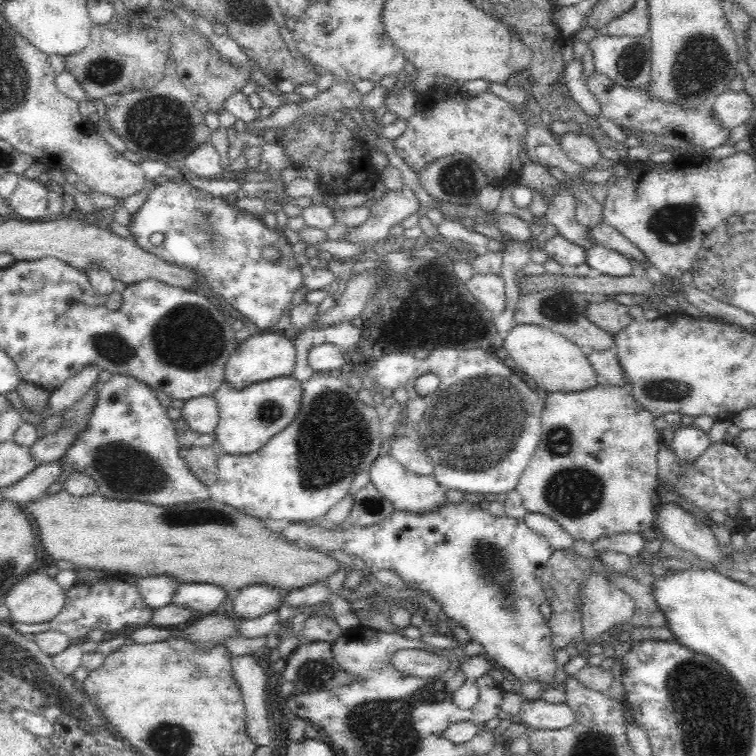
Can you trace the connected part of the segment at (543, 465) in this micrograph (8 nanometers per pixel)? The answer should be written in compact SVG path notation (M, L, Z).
M612 383L607 384L596 384L593 387L587 388L586 390L579 390L579 391L556 391L547 394L547 400L545 402L545 407L542 413L542 426L541 426L541 437L538 443L538 448L536 448L534 454L531 456L524 472L519 476L517 486L515 488L516 492L520 494L522 503L524 508L528 513L537 513L537 514L544 514L544 516L554 520L568 535L570 535L573 540L586 540L591 543L595 538L600 537L610 537L614 534L621 534L621 533L640 533L640 534L650 534L650 532L646 532L648 528L654 528L655 523L655 516L656 512L654 511L654 505L652 504L653 498L655 497L655 492L657 487L657 460L656 460L656 453L658 447L662 443L662 434L657 430L654 424L654 417L655 415L652 414L650 411L646 410L643 406L640 406L635 400L633 396L630 396L630 393L624 386L618 386Z

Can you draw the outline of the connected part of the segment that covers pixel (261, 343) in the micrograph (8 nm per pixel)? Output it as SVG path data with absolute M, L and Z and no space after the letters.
M262 332L251 334L250 337L239 342L236 350L230 355L225 366L224 382L236 389L262 382L271 378L289 376L296 364L296 348L294 340L282 332Z

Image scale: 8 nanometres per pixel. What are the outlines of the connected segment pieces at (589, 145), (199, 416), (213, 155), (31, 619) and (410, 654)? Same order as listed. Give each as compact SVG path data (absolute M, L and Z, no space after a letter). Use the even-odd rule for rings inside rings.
M564 134L564 136L558 136L558 140L566 157L576 162L580 167L600 169L599 162L603 158L600 146L588 134Z
M206 395L189 398L181 406L181 416L196 432L210 434L219 419L216 399Z
M211 143L204 144L186 156L182 170L184 175L201 179L215 178L222 172L220 157Z
M30 574L10 588L6 606L14 622L40 624L60 614L66 602L66 591L55 578L46 574Z
M426 648L397 650L392 656L392 663L397 671L424 680L431 680L434 676L450 670L448 657L437 655Z

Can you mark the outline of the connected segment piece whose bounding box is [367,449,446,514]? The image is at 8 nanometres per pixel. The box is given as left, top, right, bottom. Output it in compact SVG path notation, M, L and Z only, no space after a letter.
M385 449L368 466L370 483L377 488L378 493L385 497L395 510L406 512L418 512L426 514L446 502L445 490L432 476L418 476L406 470L390 453Z

